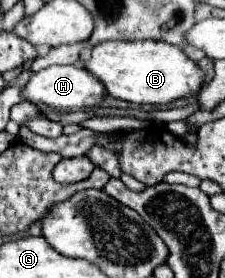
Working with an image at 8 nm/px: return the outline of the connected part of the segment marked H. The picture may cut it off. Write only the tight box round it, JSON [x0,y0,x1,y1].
[21,65,105,111]

